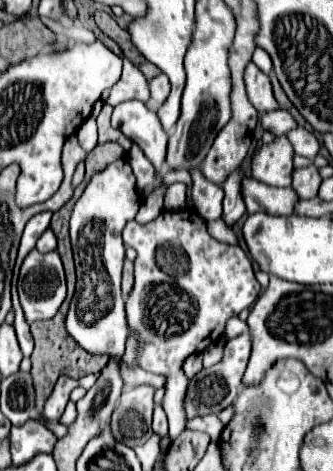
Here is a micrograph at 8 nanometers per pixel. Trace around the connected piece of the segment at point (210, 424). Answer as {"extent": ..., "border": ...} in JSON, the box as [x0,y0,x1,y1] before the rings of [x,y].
{"extent":[198,416,224,442],"border":[[[200,416],[200,418],[198,418],[198,430],[210,434],[212,440],[218,438],[218,442],[220,442],[220,436],[222,436],[224,424],[220,422],[218,416]]]}

